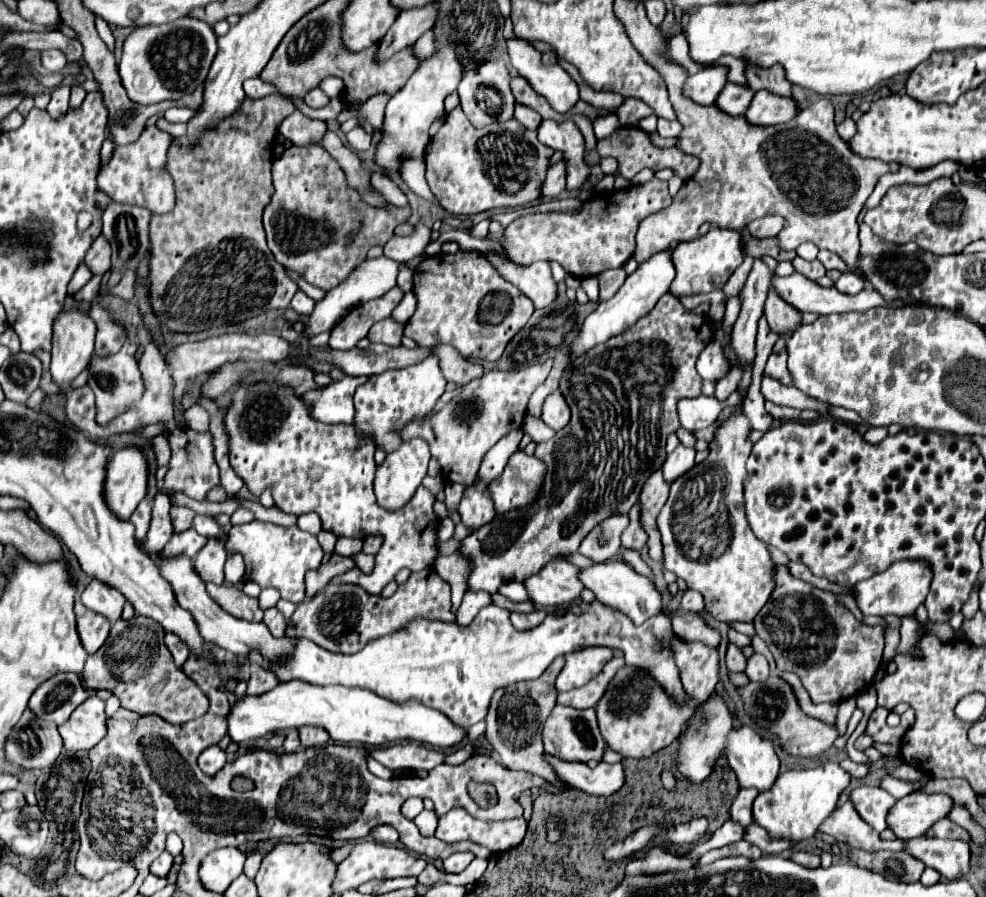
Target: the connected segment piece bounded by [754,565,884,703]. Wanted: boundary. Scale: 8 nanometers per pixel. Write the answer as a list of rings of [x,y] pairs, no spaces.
[[[782,565],[776,567],[776,589],[766,607],[756,615],[754,627],[772,651],[778,669],[792,671],[800,677],[812,703],[838,703],[846,697],[862,693],[874,679],[882,657],[880,643],[884,643],[882,627],[868,627],[856,623],[856,617],[828,591],[816,589],[802,579],[790,575]]]

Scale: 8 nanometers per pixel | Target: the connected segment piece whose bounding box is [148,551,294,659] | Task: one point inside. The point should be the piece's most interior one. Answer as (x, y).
(237, 636)

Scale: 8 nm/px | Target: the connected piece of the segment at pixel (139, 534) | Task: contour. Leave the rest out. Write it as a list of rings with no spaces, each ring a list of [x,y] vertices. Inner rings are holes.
[[[144,499],[144,501],[136,507],[136,511],[132,513],[132,517],[130,517],[130,521],[136,525],[136,541],[138,541],[140,545],[144,543],[146,531],[148,531],[148,527],[150,527],[150,511],[152,511],[152,507],[150,507],[150,503]]]

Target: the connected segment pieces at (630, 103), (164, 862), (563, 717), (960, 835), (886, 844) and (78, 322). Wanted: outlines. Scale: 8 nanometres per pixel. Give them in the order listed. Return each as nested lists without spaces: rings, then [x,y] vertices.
[[[624,99],[624,103],[616,109],[616,115],[622,127],[638,127],[638,121],[652,115],[652,109],[640,99]]]
[[[164,851],[152,865],[150,865],[150,873],[158,875],[158,877],[166,877],[166,873],[172,867],[172,855],[168,851]]]
[[[556,705],[544,725],[542,737],[544,737],[546,755],[554,755],[564,761],[580,761],[580,763],[596,761],[596,763],[600,763],[602,755],[603,761],[607,763],[618,763],[624,759],[618,752],[609,747],[606,748],[606,741],[602,739],[598,723],[596,723],[594,709],[574,709],[574,707],[566,707],[566,705]]]
[[[940,819],[928,833],[928,837],[938,837],[938,839],[962,839],[968,841],[970,835],[966,829],[958,827],[956,823],[952,823],[950,819]]]
[[[846,801],[840,805],[826,823],[818,829],[818,833],[832,835],[836,841],[848,843],[854,849],[864,849],[864,851],[880,851],[880,849],[890,849],[890,851],[900,851],[904,847],[904,841],[884,841],[880,839],[878,831],[874,831],[862,817],[856,813],[854,805]]]
[[[68,309],[68,311],[60,311],[60,315],[56,317],[52,329],[54,329],[54,337],[52,337],[52,365],[50,365],[50,373],[52,373],[52,379],[66,393],[70,389],[72,379],[76,375],[80,375],[86,369],[86,365],[90,363],[90,357],[94,353],[96,323],[88,317],[88,313],[82,313],[78,309]]]

